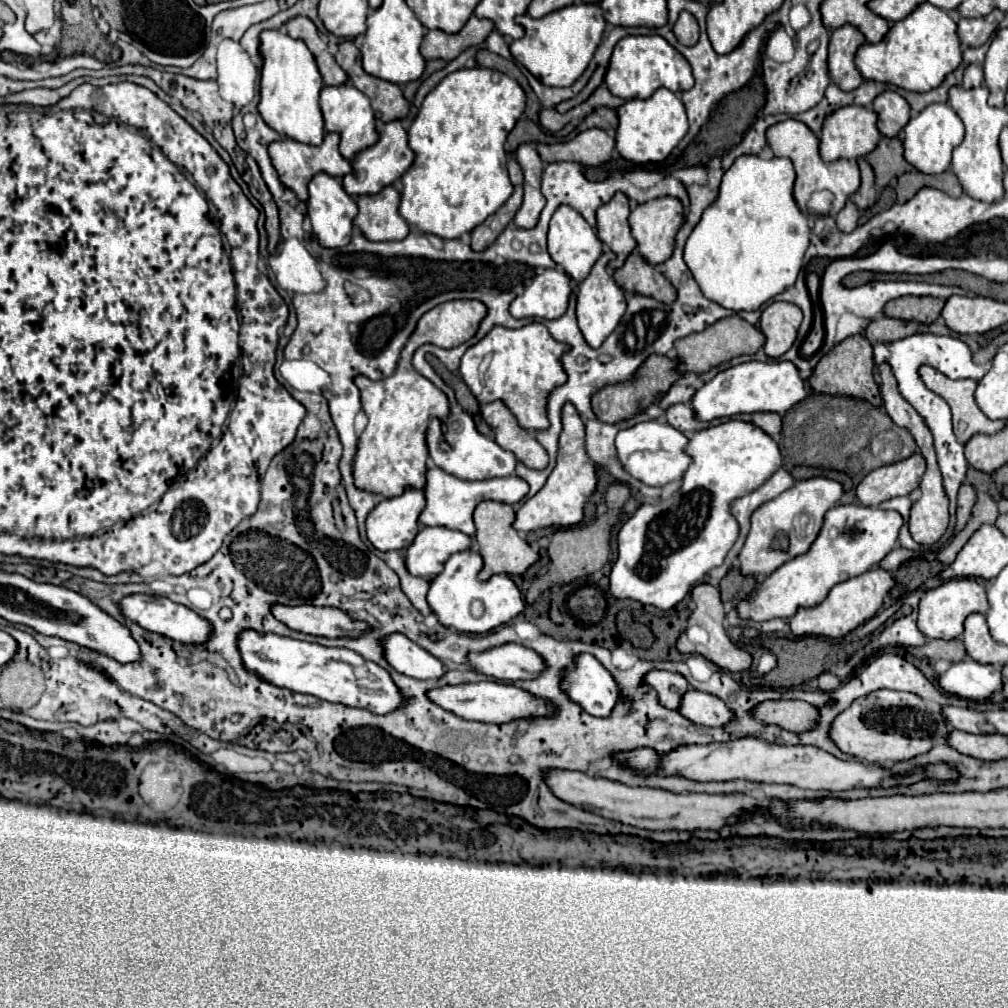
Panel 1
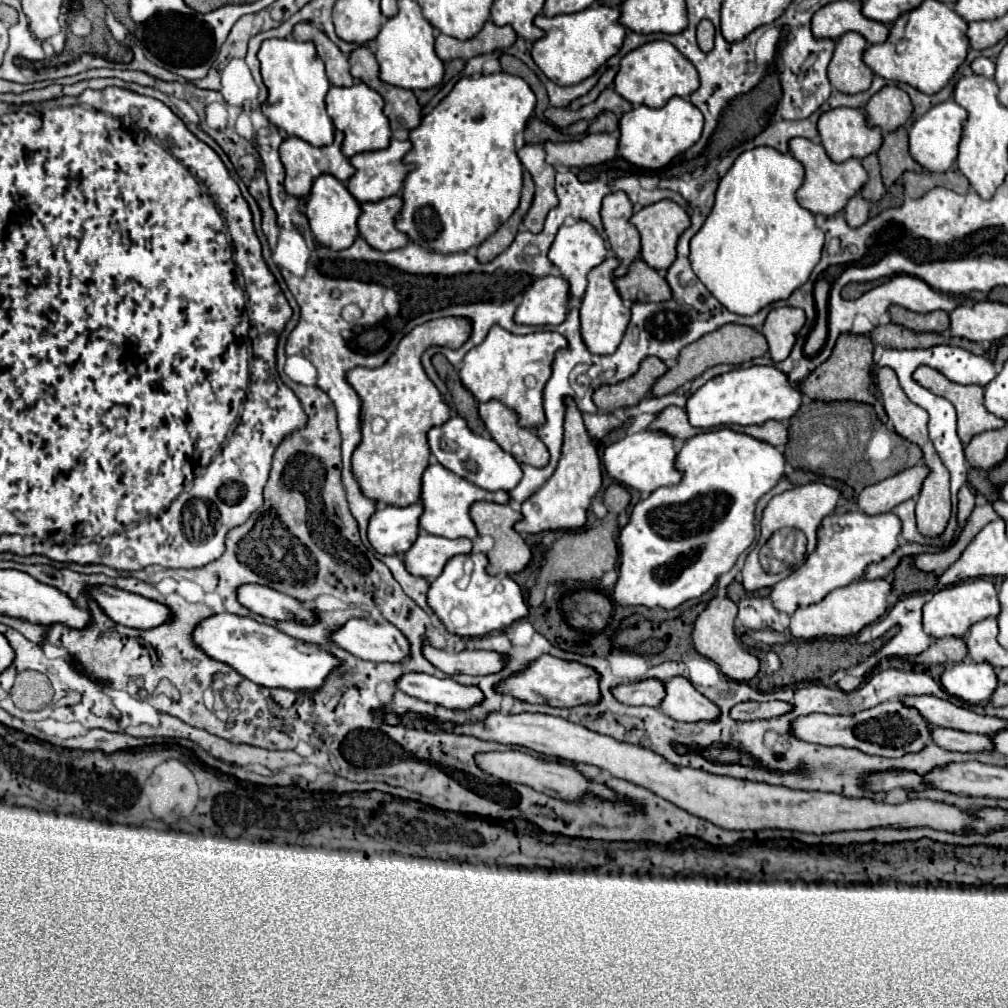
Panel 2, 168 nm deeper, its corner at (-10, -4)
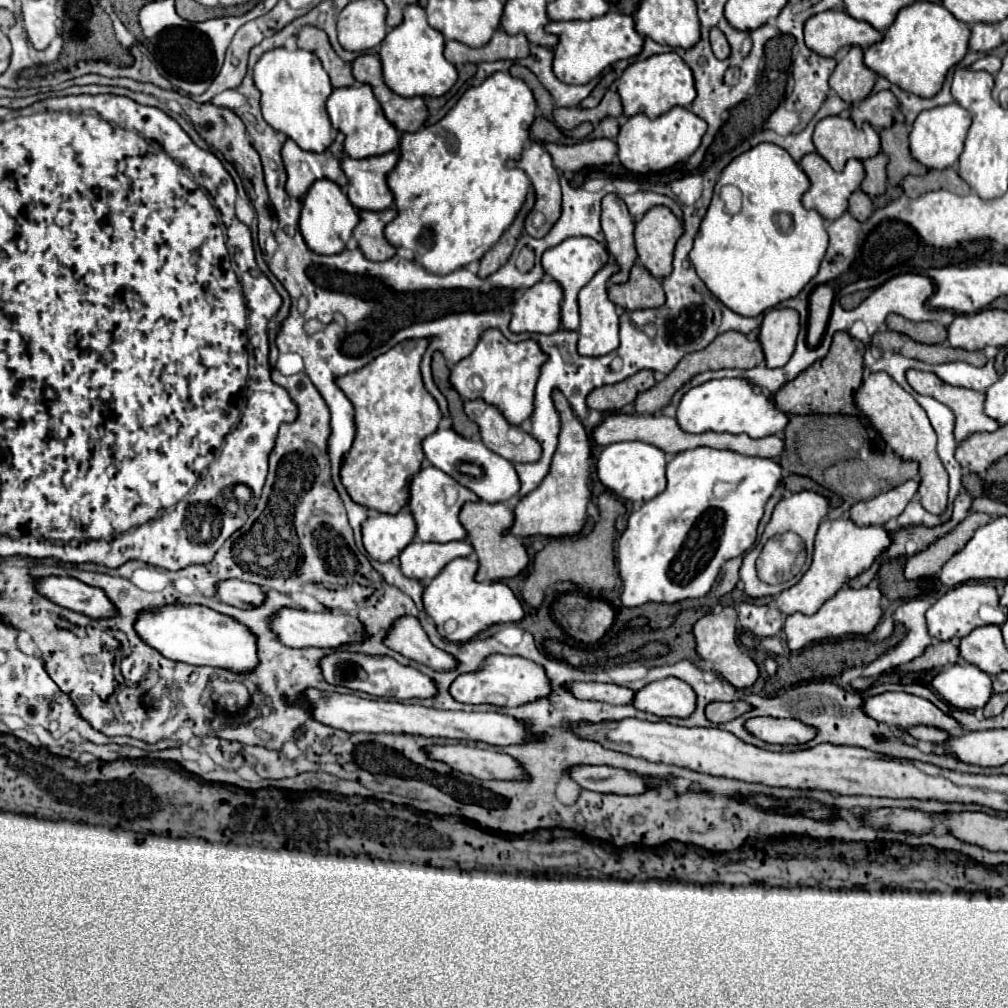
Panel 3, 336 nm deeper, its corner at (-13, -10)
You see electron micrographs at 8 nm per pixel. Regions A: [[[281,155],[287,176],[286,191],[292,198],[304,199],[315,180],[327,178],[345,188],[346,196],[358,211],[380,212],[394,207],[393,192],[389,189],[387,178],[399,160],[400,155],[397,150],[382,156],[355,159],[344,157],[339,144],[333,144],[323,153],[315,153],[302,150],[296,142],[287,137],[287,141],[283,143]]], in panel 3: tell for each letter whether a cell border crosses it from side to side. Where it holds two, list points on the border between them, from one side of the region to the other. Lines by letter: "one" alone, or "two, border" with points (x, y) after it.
A: two, border (343, 156), (340, 161), (340, 168), (347, 178), (346, 188)

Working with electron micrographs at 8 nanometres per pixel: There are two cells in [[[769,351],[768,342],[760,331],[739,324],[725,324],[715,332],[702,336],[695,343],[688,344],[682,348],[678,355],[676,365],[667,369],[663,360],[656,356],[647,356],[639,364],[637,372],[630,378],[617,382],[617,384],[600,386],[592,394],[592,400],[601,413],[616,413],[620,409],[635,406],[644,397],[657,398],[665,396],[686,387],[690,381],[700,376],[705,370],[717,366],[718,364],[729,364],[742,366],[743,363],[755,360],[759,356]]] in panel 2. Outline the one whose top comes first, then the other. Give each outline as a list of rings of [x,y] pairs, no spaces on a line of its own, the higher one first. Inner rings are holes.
[[[725,324],[724,327],[704,335],[699,340],[696,340],[695,343],[688,344],[688,347],[682,348],[676,365],[667,369],[666,373],[656,380],[650,390],[649,397],[665,396],[665,394],[675,392],[678,388],[686,387],[690,381],[700,376],[705,370],[718,364],[742,366],[743,363],[755,360],[755,358],[764,355],[767,351],[769,351],[768,342],[760,331],[750,328],[750,326]]]
[[[647,356],[630,378],[596,388],[592,400],[601,413],[616,413],[620,409],[635,406],[642,398],[649,397],[652,386],[666,371],[663,360],[656,356]]]

